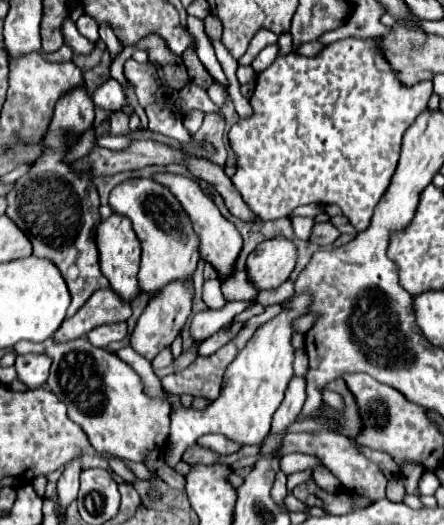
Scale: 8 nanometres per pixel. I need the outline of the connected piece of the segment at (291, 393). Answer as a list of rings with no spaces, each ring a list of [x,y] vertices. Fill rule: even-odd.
[[[292,376],[288,388],[286,388],[286,398],[280,404],[280,408],[274,414],[272,420],[272,436],[264,440],[262,454],[272,454],[284,438],[284,430],[290,422],[294,422],[304,406],[306,400],[306,378],[304,376]]]

